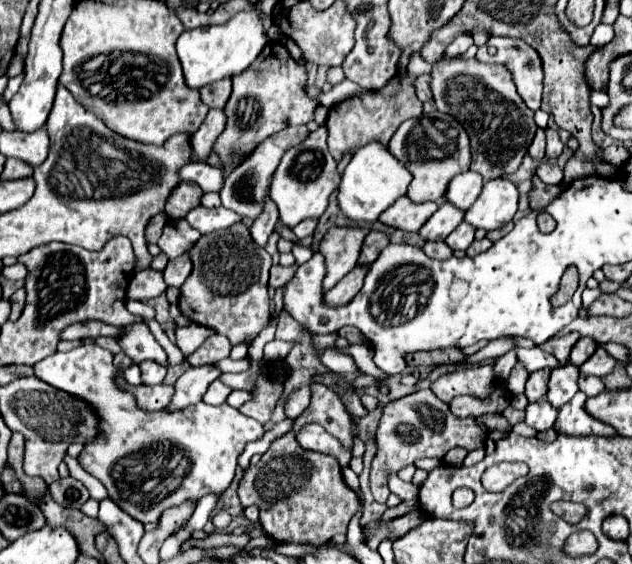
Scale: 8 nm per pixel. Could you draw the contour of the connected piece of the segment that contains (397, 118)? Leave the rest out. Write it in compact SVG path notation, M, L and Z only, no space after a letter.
M413 55L407 65L407 77L403 81L399 81L395 77L381 91L359 93L359 95L353 95L349 99L335 103L331 107L329 119L327 119L327 129L329 129L327 145L329 145L329 153L333 155L333 159L339 163L343 159L343 155L347 155L347 153L353 155L359 147L363 147L371 141L381 141L383 145L387 145L391 135L397 131L397 127L403 121L407 121L411 117L419 117L423 109L421 109L421 101L417 99L417 93L415 93L415 79L421 73L429 73L431 67L433 65L427 63L421 55Z

